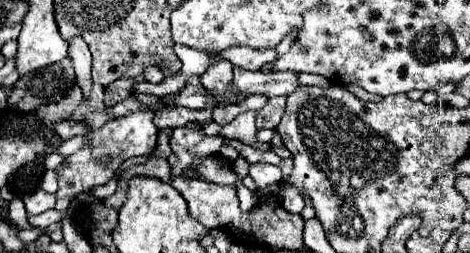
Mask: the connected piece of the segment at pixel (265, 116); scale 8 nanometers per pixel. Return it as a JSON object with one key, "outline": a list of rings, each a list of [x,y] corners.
{"outline":[[[277,96],[277,98],[269,98],[267,104],[255,112],[255,118],[257,118],[257,130],[265,130],[265,128],[271,128],[275,130],[281,122],[281,116],[285,112],[285,102],[287,102],[287,96]]]}

